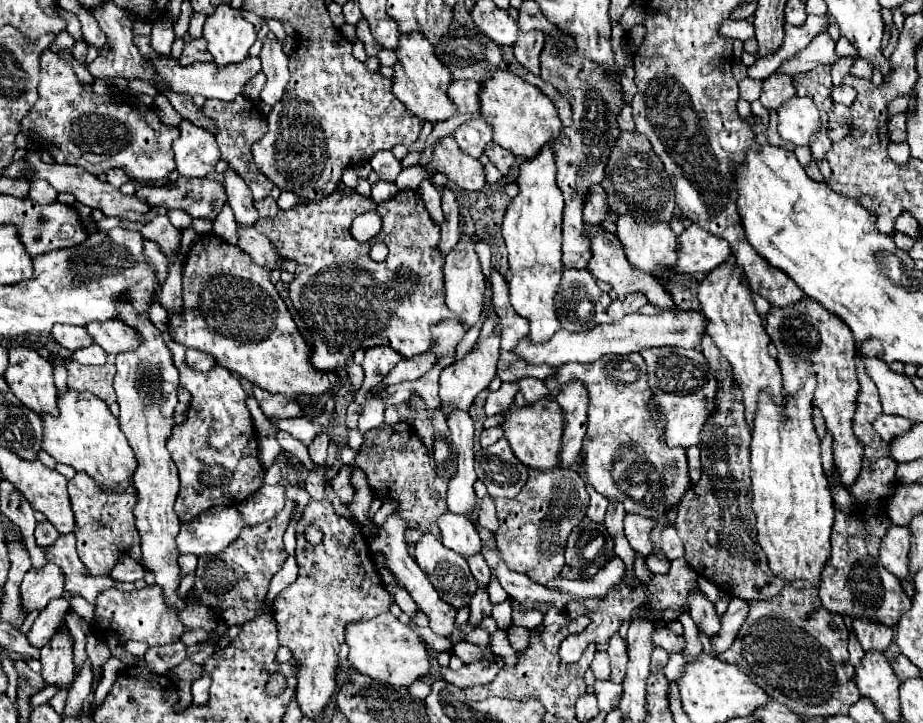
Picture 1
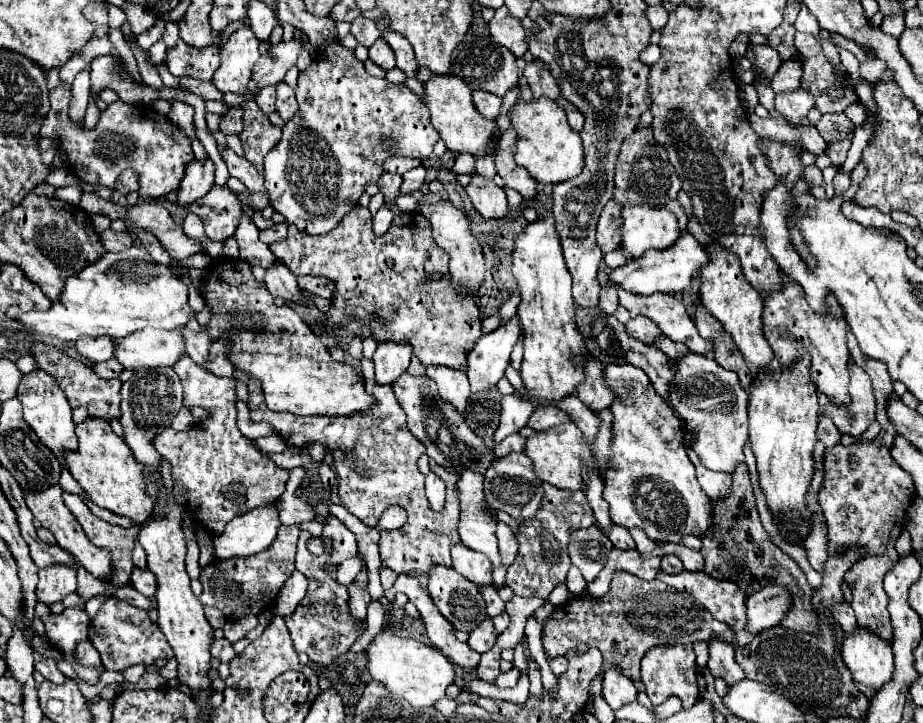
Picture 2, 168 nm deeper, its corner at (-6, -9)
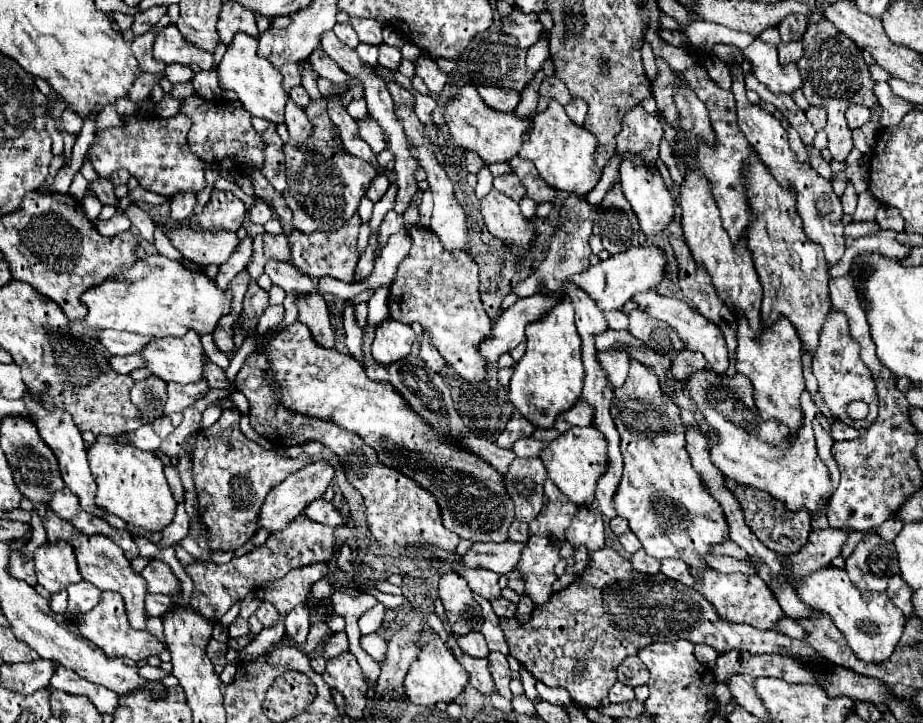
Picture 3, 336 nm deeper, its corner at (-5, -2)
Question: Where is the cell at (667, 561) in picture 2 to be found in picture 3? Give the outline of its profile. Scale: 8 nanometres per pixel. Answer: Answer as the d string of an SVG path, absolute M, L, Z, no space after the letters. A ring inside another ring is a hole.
M664 559L662 561L662 569L660 569L666 577L674 579L674 581L680 581L684 585L694 585L694 577L690 575L688 571L688 565L682 561L682 559Z

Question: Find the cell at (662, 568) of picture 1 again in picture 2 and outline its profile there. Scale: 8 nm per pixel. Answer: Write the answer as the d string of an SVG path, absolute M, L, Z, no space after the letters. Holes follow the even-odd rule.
M659 570L657 580L665 582L667 586L687 592L697 598L719 622L729 626L743 628L747 614L745 614L745 592L735 586L735 582L719 582L703 572L679 572L679 574L663 574Z

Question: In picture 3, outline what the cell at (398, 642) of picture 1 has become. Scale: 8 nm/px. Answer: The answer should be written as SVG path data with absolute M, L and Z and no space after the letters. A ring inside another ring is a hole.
M440 637L428 641L422 649L418 659L412 663L406 679L404 679L404 689L408 699L414 705L436 705L436 703L452 703L464 693L468 685L468 673L466 669L456 661L456 657L446 649L444 641Z

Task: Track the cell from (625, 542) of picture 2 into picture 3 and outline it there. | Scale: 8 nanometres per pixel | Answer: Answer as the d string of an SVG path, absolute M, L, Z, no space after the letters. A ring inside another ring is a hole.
M628 531L628 533L624 533L624 535L620 535L618 537L620 539L620 543L622 543L622 547L624 547L624 551L626 553L634 553L634 551L638 551L638 549L642 549L642 543L640 543L640 539L632 533L632 531Z

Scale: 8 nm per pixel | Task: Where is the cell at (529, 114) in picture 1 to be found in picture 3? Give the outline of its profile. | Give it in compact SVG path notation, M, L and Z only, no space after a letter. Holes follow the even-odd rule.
M552 101L544 113L534 115L528 133L524 135L520 157L530 159L538 169L540 177L550 187L574 195L588 195L602 177L602 171L594 163L596 147L598 147L596 137L590 131L586 131L586 127L574 125L568 119L564 107Z

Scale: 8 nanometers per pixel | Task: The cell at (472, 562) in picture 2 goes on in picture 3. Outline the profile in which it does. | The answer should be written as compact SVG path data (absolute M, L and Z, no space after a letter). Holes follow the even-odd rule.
M456 555L456 561L452 563L452 571L460 573L466 581L468 581L468 587L482 595L484 599L496 599L500 597L500 587L498 587L498 573L494 571L486 571L486 569L468 569L464 565L458 563L460 555Z

